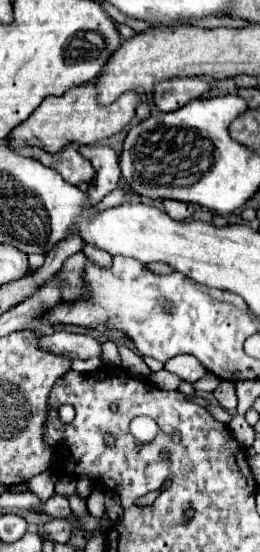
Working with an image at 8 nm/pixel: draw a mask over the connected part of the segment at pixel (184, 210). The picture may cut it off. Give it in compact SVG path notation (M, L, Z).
M163 200L165 212L173 218L173 220L185 220L193 214L193 204L187 202L179 202L179 200Z

